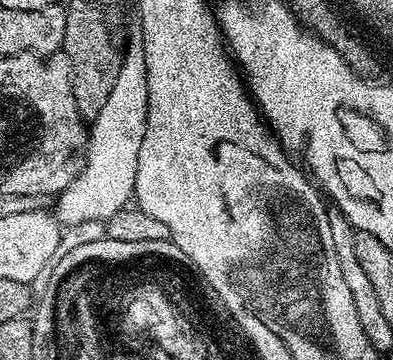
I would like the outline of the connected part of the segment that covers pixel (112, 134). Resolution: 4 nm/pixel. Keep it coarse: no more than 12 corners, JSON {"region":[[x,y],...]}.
{"region":[[143,38],[90,123],[84,169],[56,197],[68,227],[130,203],[146,136]]}

